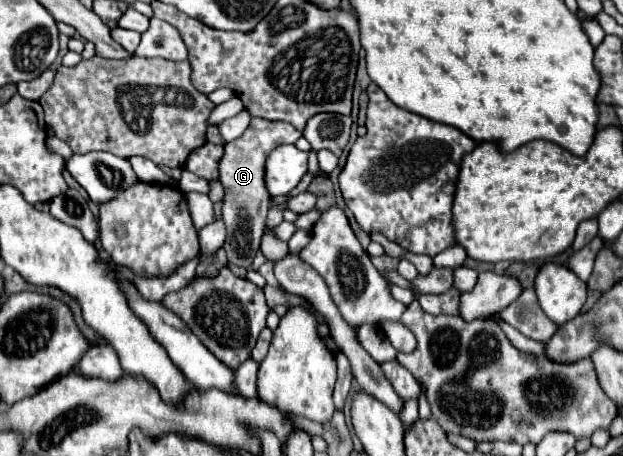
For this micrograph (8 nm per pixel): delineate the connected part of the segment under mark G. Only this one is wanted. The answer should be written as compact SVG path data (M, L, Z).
M253 117L245 133L225 145L225 153L219 161L219 181L225 189L221 217L227 227L227 239L223 247L231 263L239 267L249 267L253 263L253 257L259 251L261 237L265 233L265 219L271 199L265 185L265 161L273 147L295 143L299 137L301 133L285 121L267 121L261 117Z

